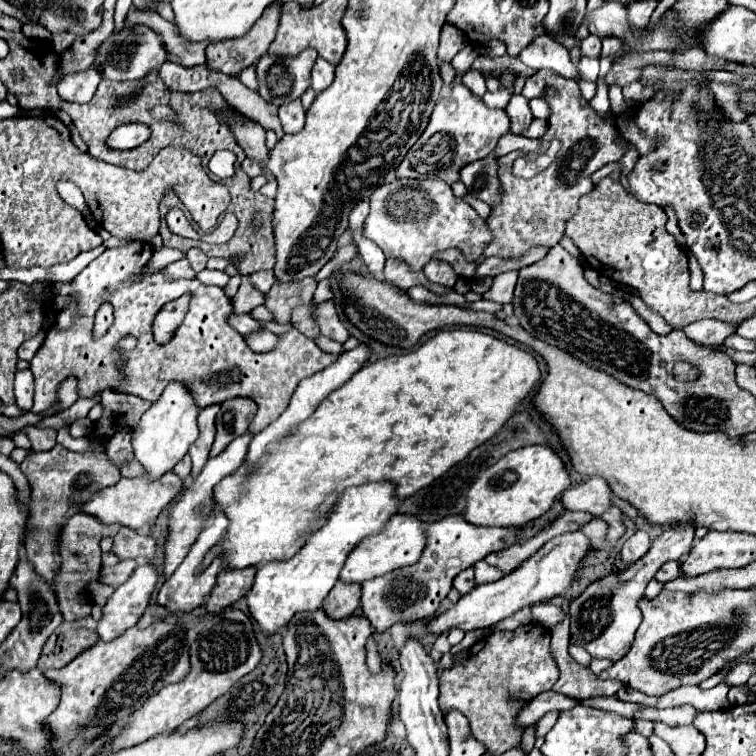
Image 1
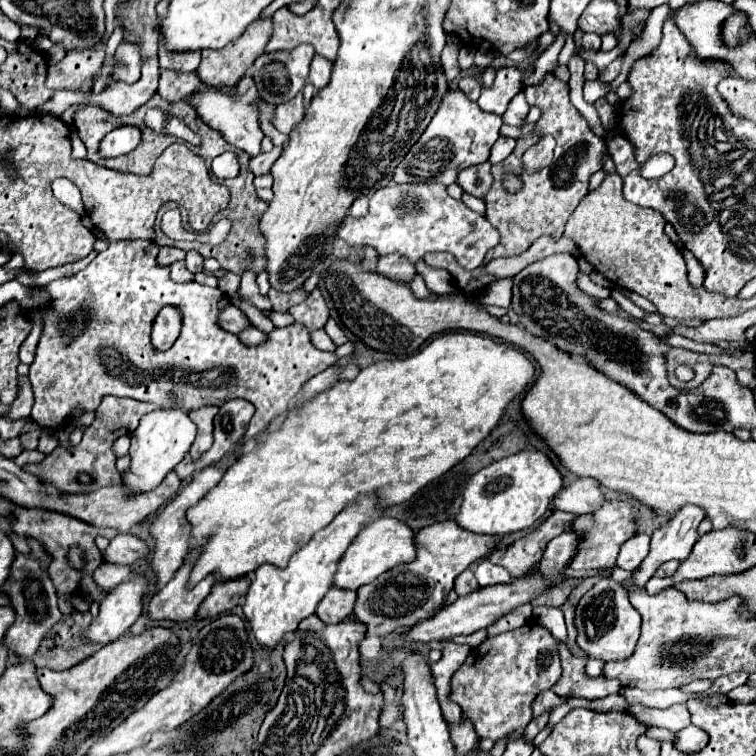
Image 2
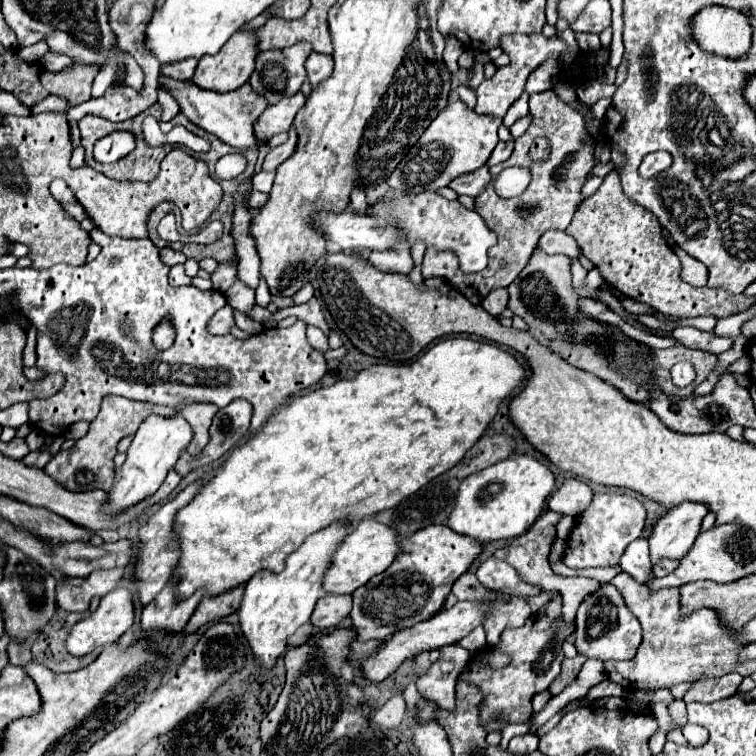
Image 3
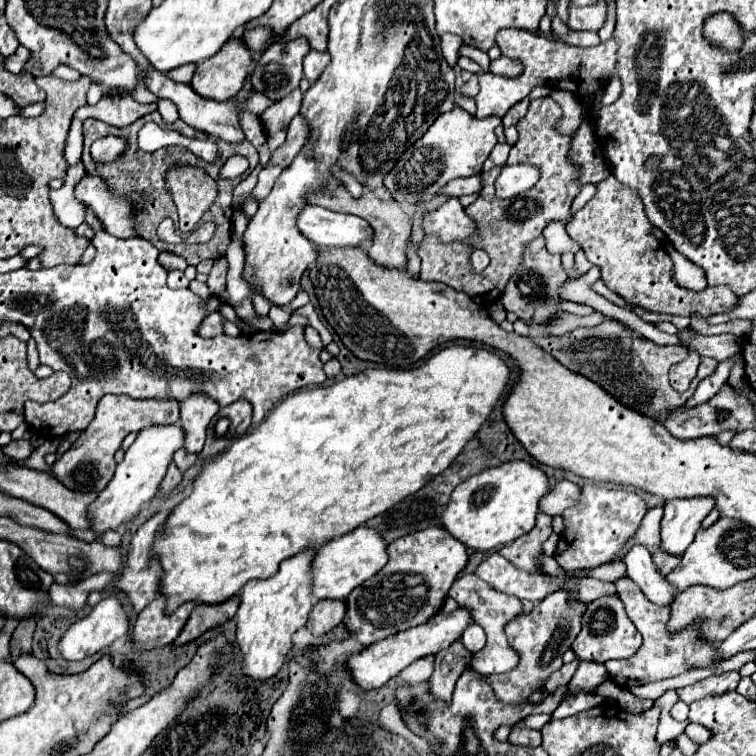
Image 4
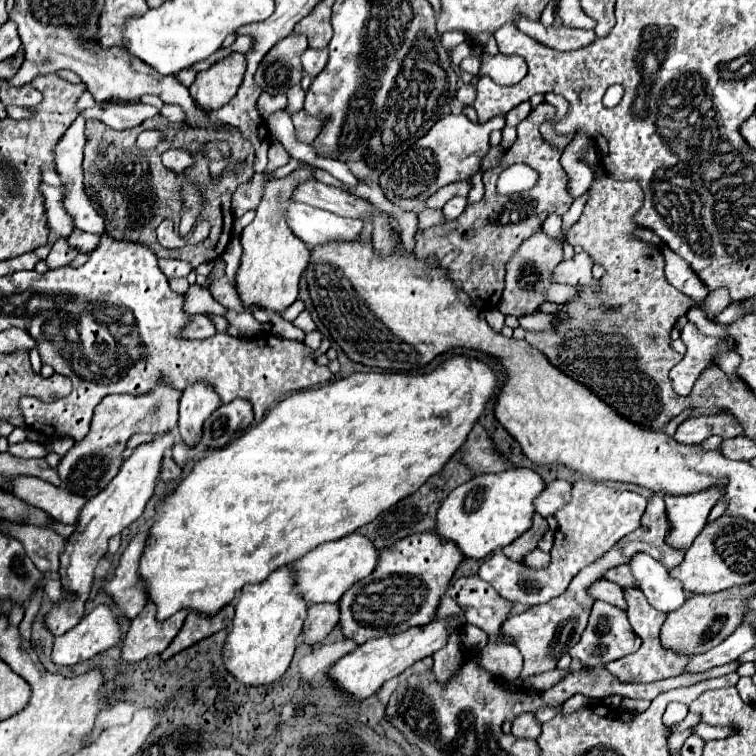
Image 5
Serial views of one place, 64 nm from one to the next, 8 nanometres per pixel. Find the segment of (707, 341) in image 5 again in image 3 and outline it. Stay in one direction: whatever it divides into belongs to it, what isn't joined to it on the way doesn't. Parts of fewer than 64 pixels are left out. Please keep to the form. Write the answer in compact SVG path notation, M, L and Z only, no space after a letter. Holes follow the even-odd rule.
M676 364L670 372L672 372L672 380L676 386L688 386L694 380L692 364Z

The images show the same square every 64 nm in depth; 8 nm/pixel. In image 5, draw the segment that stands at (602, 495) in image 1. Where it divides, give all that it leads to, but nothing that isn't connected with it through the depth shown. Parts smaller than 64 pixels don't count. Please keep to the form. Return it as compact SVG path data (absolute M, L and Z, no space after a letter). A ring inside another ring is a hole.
M554 480L546 484L540 496L534 500L536 512L542 516L554 516L572 496L572 484L566 480Z

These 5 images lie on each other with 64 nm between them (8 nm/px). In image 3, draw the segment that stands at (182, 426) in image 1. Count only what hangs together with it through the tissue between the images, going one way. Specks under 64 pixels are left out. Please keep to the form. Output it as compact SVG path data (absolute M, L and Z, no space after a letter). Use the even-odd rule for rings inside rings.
M182 414L176 416L148 416L144 424L140 424L134 440L128 448L128 458L124 466L116 468L116 482L108 490L108 512L120 512L122 508L130 508L140 500L152 496L166 478L166 472L176 464L180 454L192 440L192 426L184 420Z

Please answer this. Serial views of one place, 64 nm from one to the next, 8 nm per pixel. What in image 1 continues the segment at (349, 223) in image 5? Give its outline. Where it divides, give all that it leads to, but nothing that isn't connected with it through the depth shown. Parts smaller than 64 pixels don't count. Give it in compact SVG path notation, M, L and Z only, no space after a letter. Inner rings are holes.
M394 180L390 184L380 186L374 194L372 194L372 206L370 206L370 214L364 222L364 236L370 238L372 242L376 242L382 252L386 254L386 258L398 258L402 262L408 264L410 270L422 270L432 256L438 250L446 250L446 248L460 248L464 250L466 256L470 258L478 258L480 252L484 250L484 246L490 240L490 230L486 226L486 222L478 216L478 212L462 198L456 198L452 188L440 180Z

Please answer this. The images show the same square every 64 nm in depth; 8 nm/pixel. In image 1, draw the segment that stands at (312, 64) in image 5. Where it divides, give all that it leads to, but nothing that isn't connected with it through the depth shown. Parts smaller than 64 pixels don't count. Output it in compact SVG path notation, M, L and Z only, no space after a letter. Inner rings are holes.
M316 60L314 68L312 68L312 88L318 92L322 92L324 88L328 88L328 84L332 84L334 80L334 66L326 60Z

